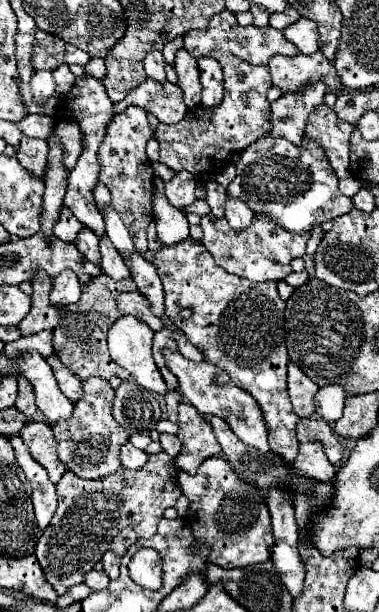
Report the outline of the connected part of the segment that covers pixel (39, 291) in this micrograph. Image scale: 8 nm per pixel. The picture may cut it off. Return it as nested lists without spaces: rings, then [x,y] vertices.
[[[44,269],[36,271],[36,277],[32,277],[32,309],[20,321],[18,329],[22,335],[34,335],[42,329],[50,329],[54,333],[54,353],[60,357],[60,361],[78,377],[90,377],[98,375],[104,379],[110,379],[118,375],[120,379],[130,379],[130,373],[126,373],[120,365],[116,365],[110,359],[108,347],[106,347],[106,333],[112,327],[112,323],[120,317],[120,311],[116,307],[116,295],[122,291],[134,291],[136,285],[134,281],[114,281],[108,275],[98,275],[88,281],[88,285],[82,285],[82,297],[76,301],[76,305],[68,307],[54,307],[48,301],[50,289],[52,289],[52,279]]]

